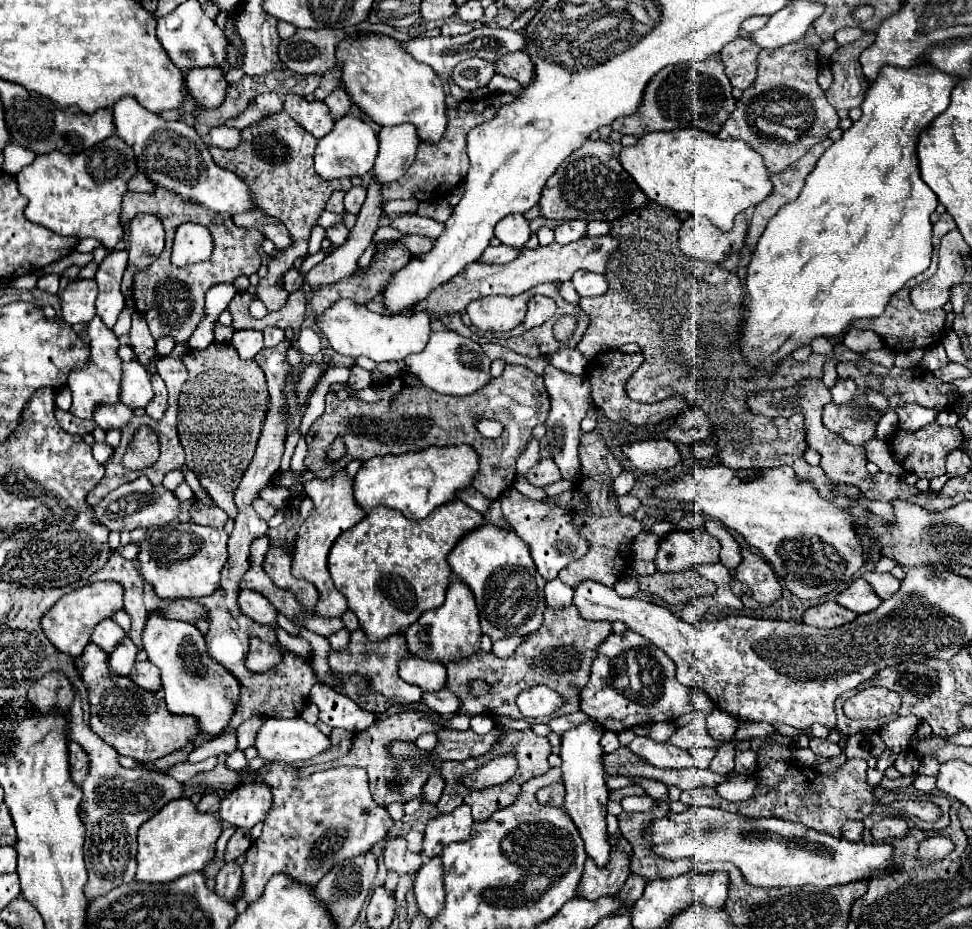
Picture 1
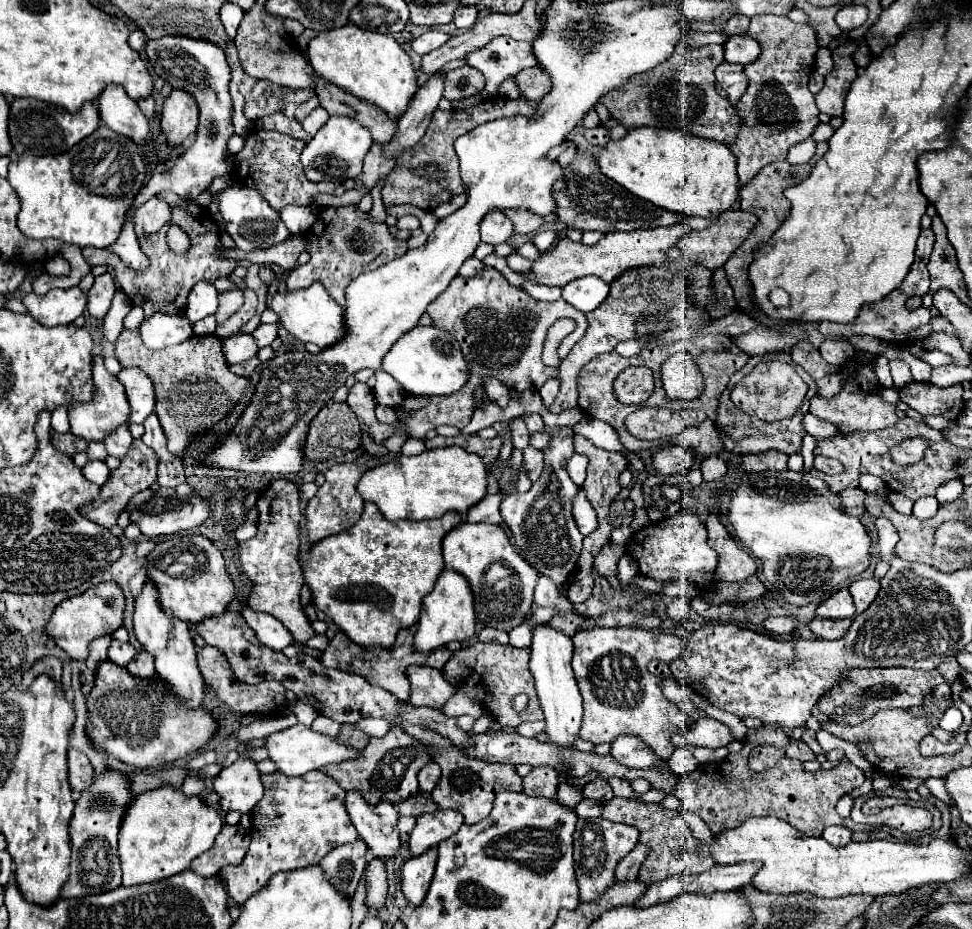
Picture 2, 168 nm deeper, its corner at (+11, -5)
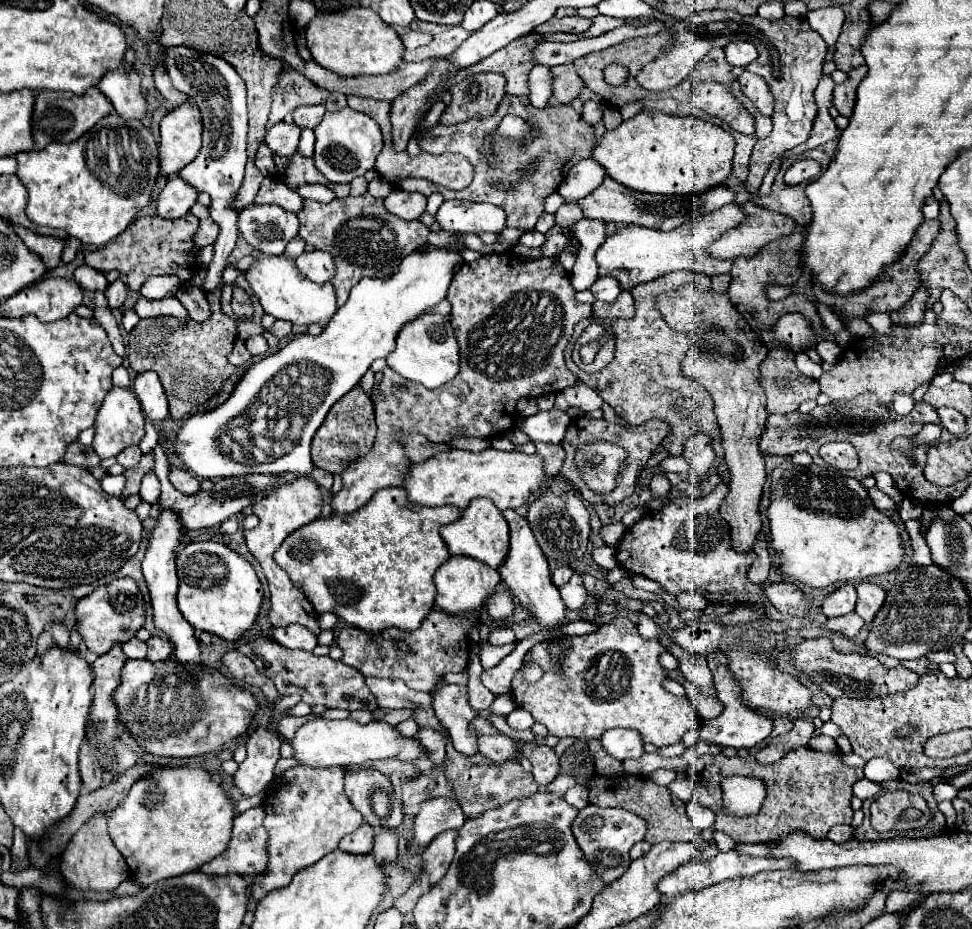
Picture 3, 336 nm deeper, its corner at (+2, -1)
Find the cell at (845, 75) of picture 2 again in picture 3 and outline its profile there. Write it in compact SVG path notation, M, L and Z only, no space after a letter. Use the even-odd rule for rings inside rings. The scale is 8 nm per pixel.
M866 65L856 67L848 73L848 79L842 85L836 85L834 89L834 107L840 111L840 115L850 117L854 111L854 101L856 101L856 89L860 81L866 77Z

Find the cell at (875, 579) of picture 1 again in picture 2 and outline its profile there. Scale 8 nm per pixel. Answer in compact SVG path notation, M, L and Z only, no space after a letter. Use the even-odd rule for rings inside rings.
M857 579L855 583L851 583L849 591L853 595L853 603L857 607L857 613L863 613L871 605L871 601L877 597L879 581L877 579Z

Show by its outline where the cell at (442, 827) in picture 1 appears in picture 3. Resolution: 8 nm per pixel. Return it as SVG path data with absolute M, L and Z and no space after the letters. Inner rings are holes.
M426 799L420 805L420 813L414 817L414 833L420 845L428 845L440 831L460 829L466 817L454 799Z

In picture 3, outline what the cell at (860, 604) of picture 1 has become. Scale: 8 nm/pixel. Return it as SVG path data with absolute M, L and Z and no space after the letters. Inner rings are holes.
M842 585L840 589L836 589L834 593L830 593L824 599L822 613L826 617L842 617L846 613L852 613L854 605L856 605L856 589L854 589L854 585Z

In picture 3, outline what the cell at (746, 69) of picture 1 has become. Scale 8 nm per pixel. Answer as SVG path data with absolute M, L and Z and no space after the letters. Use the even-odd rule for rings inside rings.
M744 71L740 77L740 87L744 91L744 95L756 103L756 107L760 109L762 115L772 115L774 111L774 97L772 97L772 91L770 91L770 85L760 77L760 75L754 75L750 71Z

